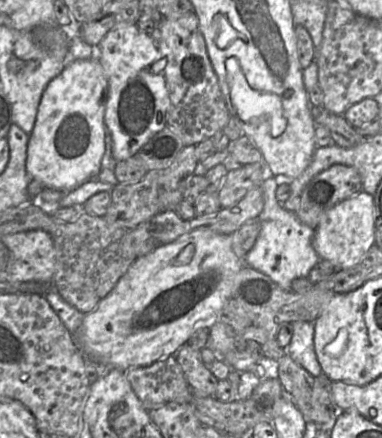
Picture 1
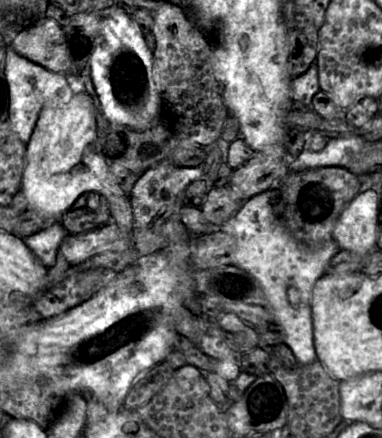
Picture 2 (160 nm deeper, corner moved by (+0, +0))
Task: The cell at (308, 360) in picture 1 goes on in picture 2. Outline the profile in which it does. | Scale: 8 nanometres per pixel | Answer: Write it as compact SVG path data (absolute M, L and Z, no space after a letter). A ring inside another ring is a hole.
M264 191L243 202L240 210L225 225L220 226L220 230L235 239L233 264L250 273L259 282L271 306L274 321L283 330L284 343L289 346L299 365L308 365L317 361L313 340L312 290L316 281L327 273L332 257L341 249L334 240L317 249L309 249L296 241L283 222L274 215L270 191Z

